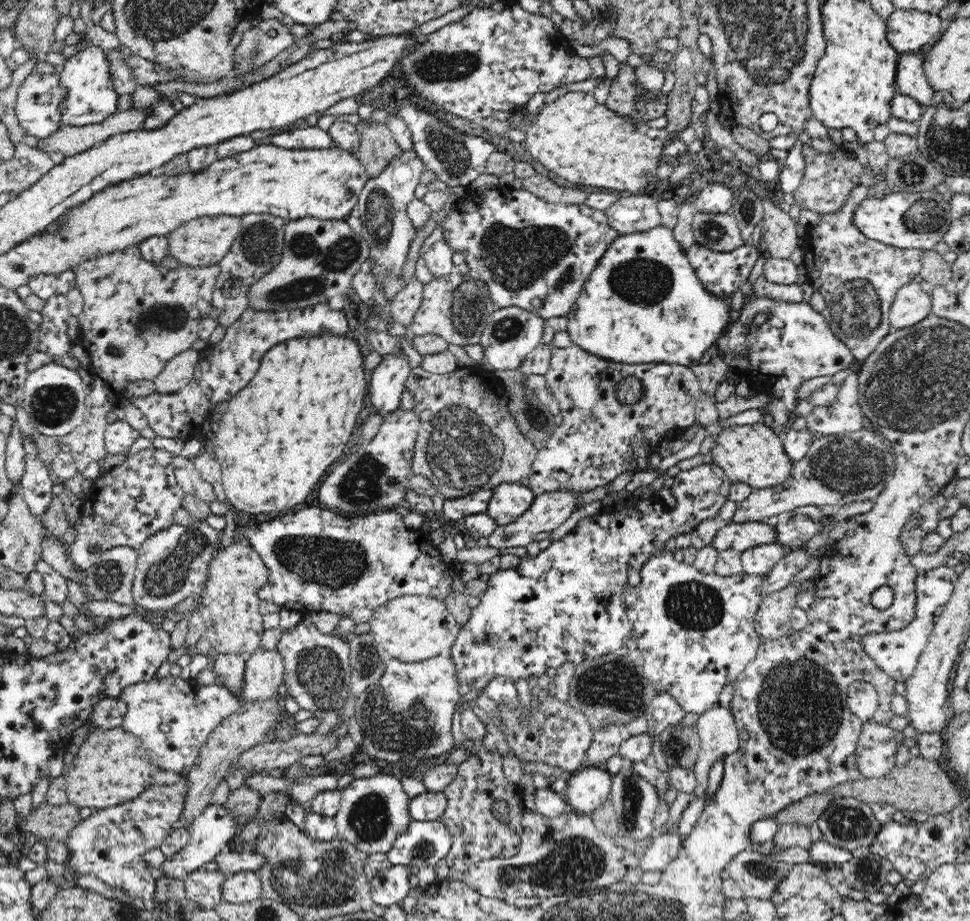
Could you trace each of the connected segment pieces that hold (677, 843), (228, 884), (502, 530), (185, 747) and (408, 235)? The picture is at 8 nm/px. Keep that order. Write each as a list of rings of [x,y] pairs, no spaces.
[[[677,833],[657,834],[656,840],[646,848],[640,858],[640,866],[644,872],[662,870],[676,858],[683,839]]]
[[[257,871],[236,872],[228,876],[223,884],[223,900],[244,903],[263,896],[261,876]]]
[[[562,488],[545,492],[544,494],[535,495],[534,502],[530,504],[530,508],[510,522],[510,524],[503,525],[502,527],[496,526],[496,530],[487,536],[488,546],[496,549],[505,548],[518,548],[518,546],[528,546],[535,544],[534,538],[536,534],[540,532],[550,532],[558,526],[565,524],[566,519],[574,512],[577,508],[577,496],[580,492],[570,490],[569,488]]]
[[[173,675],[122,689],[118,698],[126,702],[127,712],[121,727],[142,741],[155,769],[171,770],[182,778],[194,766],[202,744],[214,727],[242,706],[240,699],[218,682],[203,686]]]
[[[413,149],[402,151],[400,157],[390,160],[380,174],[366,179],[358,194],[355,214],[362,221],[363,237],[369,246],[370,260],[374,262],[371,273],[376,275],[376,284],[382,286],[386,298],[392,298],[406,283],[400,277],[402,264],[406,262],[410,242],[416,236],[416,229],[406,210],[408,202],[415,197],[414,188],[420,183],[424,169],[424,163]]]

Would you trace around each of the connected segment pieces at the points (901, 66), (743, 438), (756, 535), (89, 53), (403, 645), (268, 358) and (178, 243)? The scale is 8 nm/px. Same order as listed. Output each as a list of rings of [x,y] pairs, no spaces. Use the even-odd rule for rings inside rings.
[[[899,53],[896,62],[896,91],[908,95],[920,105],[930,105],[934,91],[928,86],[928,80],[924,76],[922,55],[912,53]]]
[[[760,422],[724,427],[720,430],[720,434],[711,437],[713,447],[709,455],[712,463],[720,466],[733,483],[742,482],[753,489],[776,486],[788,478],[793,467],[788,455],[784,453],[782,438]]]
[[[721,522],[710,545],[720,553],[734,550],[740,554],[749,548],[776,542],[773,526],[760,522]]]
[[[89,44],[85,50],[68,58],[60,68],[60,83],[67,90],[67,96],[61,104],[63,125],[97,124],[117,112],[119,95],[111,82],[107,53],[100,47]]]
[[[421,595],[400,596],[378,606],[370,625],[376,643],[380,643],[391,658],[402,662],[448,655],[461,630],[444,601]]]
[[[328,333],[318,335],[317,337],[293,338],[287,340],[286,342],[273,346],[269,350],[269,352],[262,358],[258,372],[254,375],[254,378],[248,383],[248,386],[245,386],[242,390],[239,390],[232,398],[229,398],[227,411],[222,414],[222,419],[219,422],[218,430],[216,430],[215,433],[210,435],[208,440],[207,449],[221,464],[220,482],[226,494],[226,502],[228,503],[229,508],[233,512],[237,512],[241,516],[248,514],[249,517],[268,518],[274,515],[284,514],[285,512],[293,511],[294,506],[298,506],[298,504],[306,502],[306,498],[308,498],[308,496],[312,494],[314,488],[318,486],[318,482],[322,480],[322,476],[326,474],[328,466],[330,466],[332,462],[334,462],[334,460],[338,460],[338,458],[340,458],[340,456],[345,453],[344,448],[346,448],[346,443],[348,442],[348,440],[350,440],[350,436],[352,436],[352,430],[354,430],[354,426],[356,426],[356,420],[358,420],[358,412],[362,410],[362,406],[364,406],[366,398],[368,397],[368,387],[366,386],[366,380],[364,380],[364,372],[362,371],[362,361],[362,354],[360,353],[356,342],[354,342],[354,340],[351,338],[351,335],[346,337],[338,337],[336,335],[328,335]]]
[[[219,215],[198,218],[166,236],[169,240],[169,255],[191,267],[216,265],[227,252],[230,252],[240,230],[242,217]]]

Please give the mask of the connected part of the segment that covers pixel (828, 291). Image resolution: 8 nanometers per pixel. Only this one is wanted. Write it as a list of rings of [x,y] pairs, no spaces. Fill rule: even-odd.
[[[854,186],[838,211],[820,215],[816,225],[800,238],[808,281],[825,298],[821,313],[832,332],[850,347],[856,362],[863,362],[888,334],[889,310],[900,286],[912,282],[921,272],[920,249],[899,249],[868,239],[853,226],[853,213],[868,196],[868,188]]]

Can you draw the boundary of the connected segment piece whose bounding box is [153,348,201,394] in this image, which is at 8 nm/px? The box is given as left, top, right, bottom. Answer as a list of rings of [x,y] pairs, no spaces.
[[[190,348],[171,359],[153,380],[156,392],[172,394],[182,390],[192,380],[200,355],[201,352]]]

